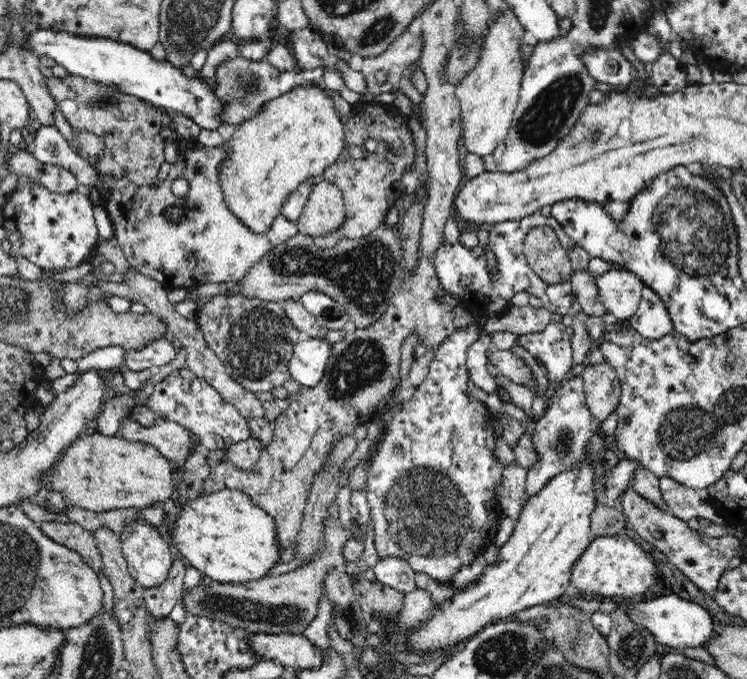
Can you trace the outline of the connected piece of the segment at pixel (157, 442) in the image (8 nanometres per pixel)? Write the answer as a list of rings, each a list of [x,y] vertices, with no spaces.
[[[132,414],[124,418],[117,434],[130,441],[152,445],[170,462],[186,460],[196,450],[196,441],[191,430],[170,419],[156,418],[149,429],[134,420]]]

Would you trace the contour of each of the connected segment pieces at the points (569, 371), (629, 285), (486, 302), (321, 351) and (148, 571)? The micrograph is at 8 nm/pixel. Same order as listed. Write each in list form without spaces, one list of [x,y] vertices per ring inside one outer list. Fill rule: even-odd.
[[[551,322],[540,332],[518,335],[515,345],[532,354],[544,367],[547,380],[559,387],[575,373],[570,334],[561,322]]]
[[[610,269],[597,278],[602,302],[607,312],[622,323],[632,318],[641,301],[642,279],[632,271]]]
[[[539,211],[521,220],[500,222],[489,228],[489,248],[495,254],[495,271],[488,269],[488,259],[480,245],[473,249],[466,249],[460,243],[448,245],[443,241],[440,248],[436,250],[436,258],[434,258],[440,285],[446,291],[450,291],[460,304],[480,315],[492,316],[504,311],[510,305],[510,298],[522,290],[541,298],[543,306],[550,312],[560,315],[568,314],[568,310],[575,304],[571,281],[548,284],[536,275],[524,254],[523,244],[529,231],[544,226],[552,228],[554,235],[559,239],[561,249],[569,255],[574,272],[588,269],[588,262],[591,258],[588,252],[578,246],[552,216],[542,216]]]
[[[305,338],[294,345],[290,375],[302,387],[312,388],[324,378],[332,352],[326,339]]]
[[[138,520],[138,522],[128,524],[119,537],[121,539],[123,558],[127,562],[129,574],[145,590],[161,586],[168,579],[175,562],[168,542],[165,542],[158,532],[160,528],[148,524],[145,520]]]

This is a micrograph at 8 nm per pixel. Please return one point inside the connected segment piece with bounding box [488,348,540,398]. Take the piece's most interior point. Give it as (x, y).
(513, 367)

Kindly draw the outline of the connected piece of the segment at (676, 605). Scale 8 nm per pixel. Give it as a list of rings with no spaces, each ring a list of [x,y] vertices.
[[[660,596],[647,600],[644,598],[640,602],[620,602],[612,603],[609,598],[599,601],[602,607],[599,610],[604,610],[609,614],[615,610],[616,607],[623,608],[623,612],[632,623],[642,626],[648,630],[652,637],[664,646],[682,650],[684,648],[696,648],[702,646],[706,641],[712,638],[714,634],[714,624],[712,624],[712,616],[700,604],[689,602],[675,596]]]

